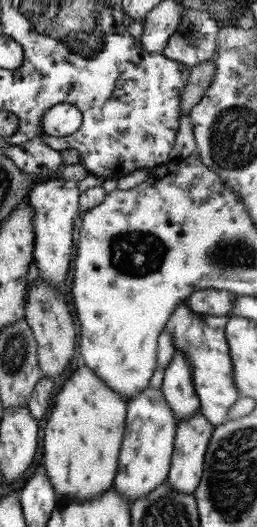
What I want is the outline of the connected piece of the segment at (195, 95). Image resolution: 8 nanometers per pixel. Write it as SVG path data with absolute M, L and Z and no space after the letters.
M217 56L209 59L203 65L195 65L190 69L187 86L181 92L180 117L183 114L189 114L190 109L194 105L197 105L201 101L201 98L205 96L205 92L207 92L207 89L211 86L211 82L213 82L213 78L215 78L215 60L217 60Z

